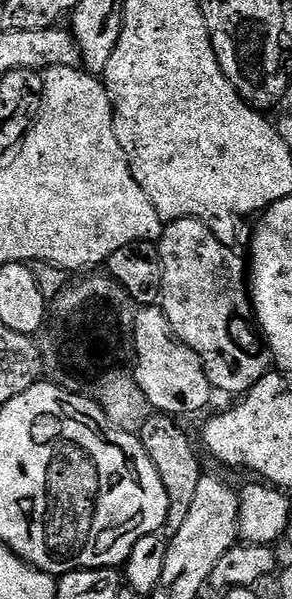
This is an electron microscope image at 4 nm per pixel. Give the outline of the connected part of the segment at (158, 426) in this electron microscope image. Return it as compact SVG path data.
M154 415L146 419L142 431L138 434L146 455L150 455L150 463L154 463L154 471L158 471L158 479L162 479L162 487L166 487L168 514L164 520L163 532L169 538L178 535L186 515L190 515L190 506L194 504L194 495L198 492L198 483L202 476L200 457L192 446L190 438L184 434L177 418L172 415Z

